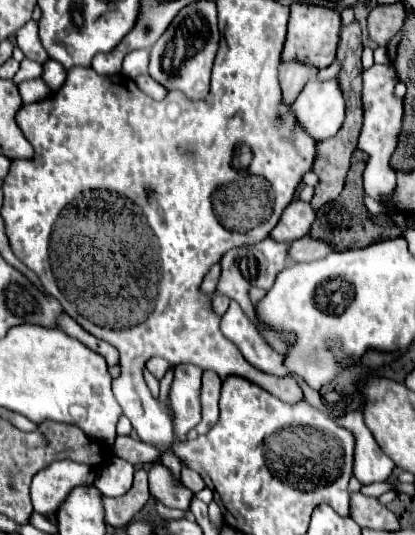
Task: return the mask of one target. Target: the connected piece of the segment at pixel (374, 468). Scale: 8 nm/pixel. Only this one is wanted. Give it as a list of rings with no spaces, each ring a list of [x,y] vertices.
[[[348,412],[348,416],[340,418],[338,424],[348,428],[354,436],[354,476],[362,484],[384,482],[394,470],[394,462],[378,448],[370,430],[366,428],[360,412]]]

